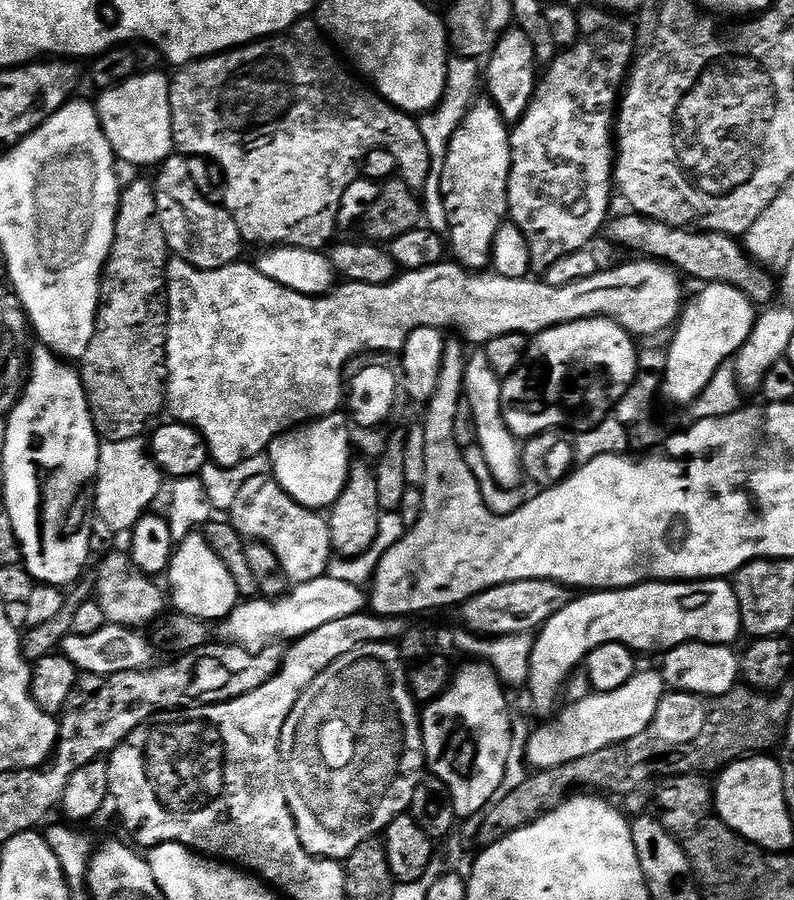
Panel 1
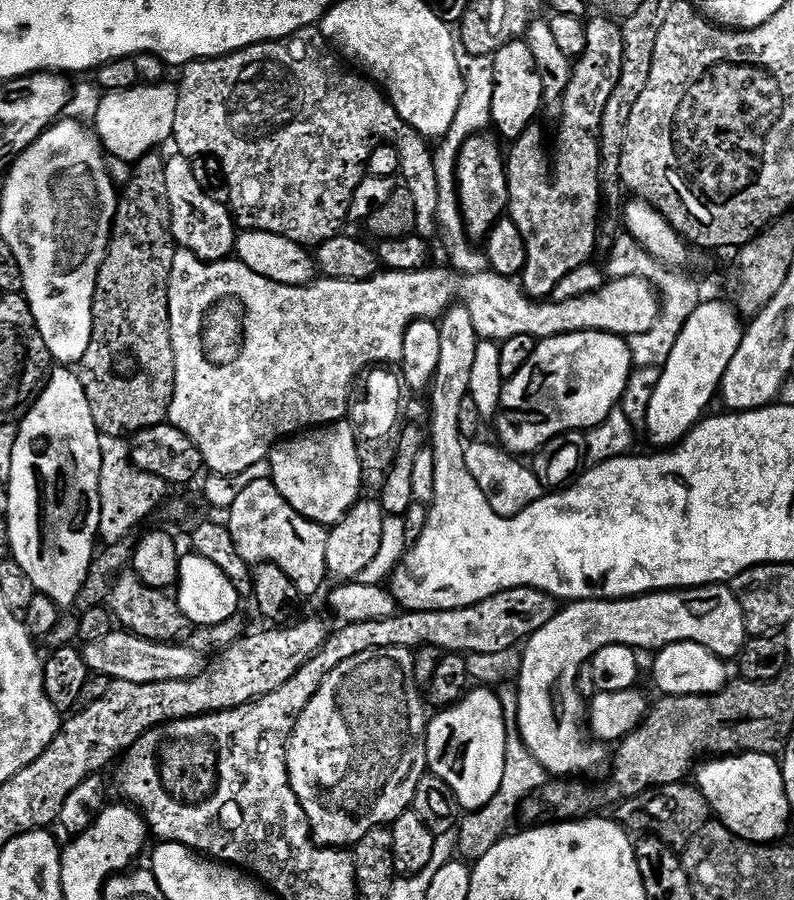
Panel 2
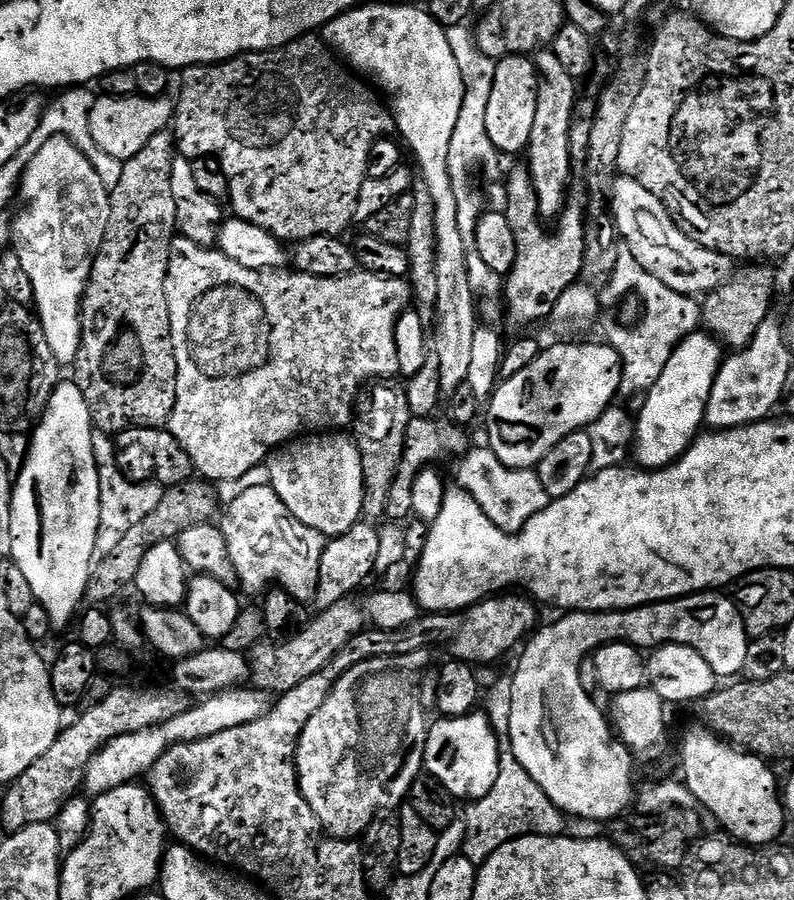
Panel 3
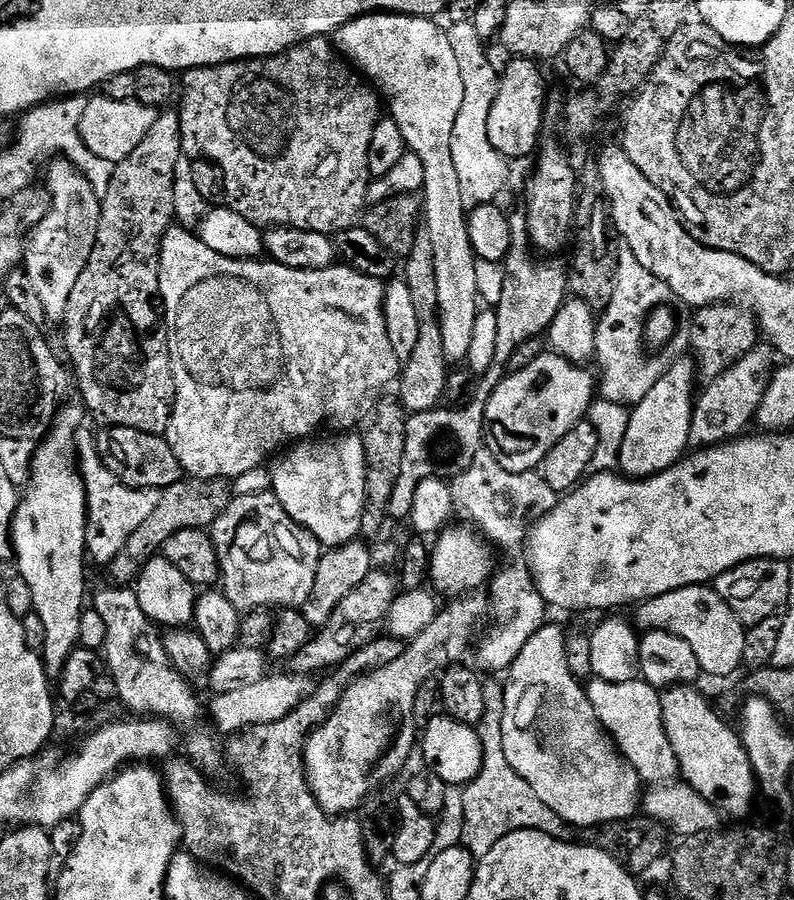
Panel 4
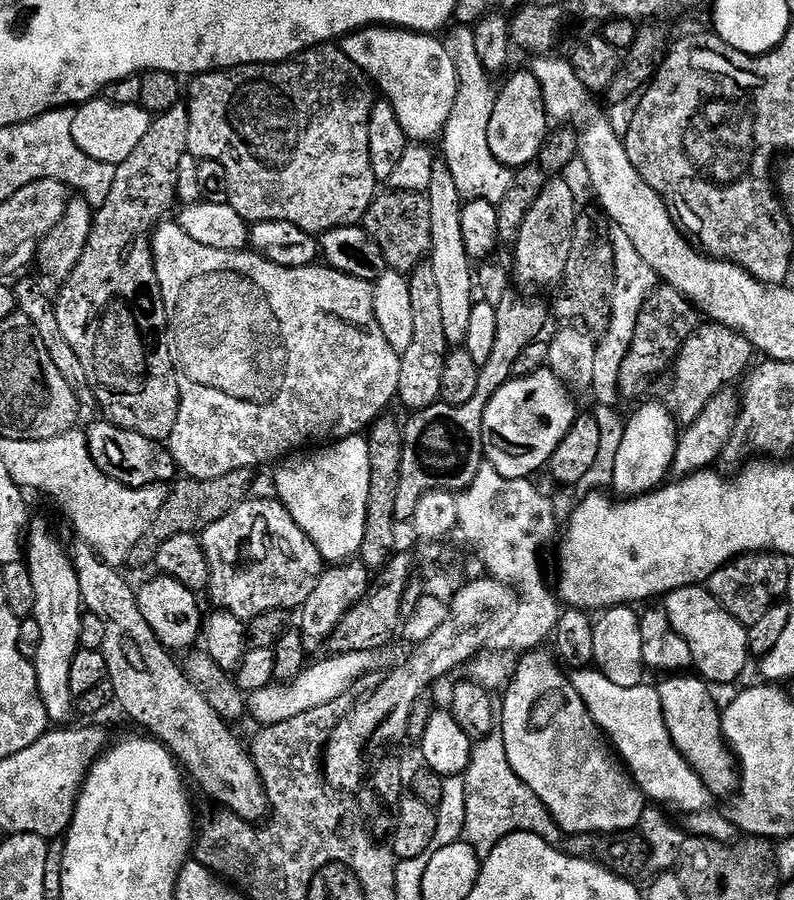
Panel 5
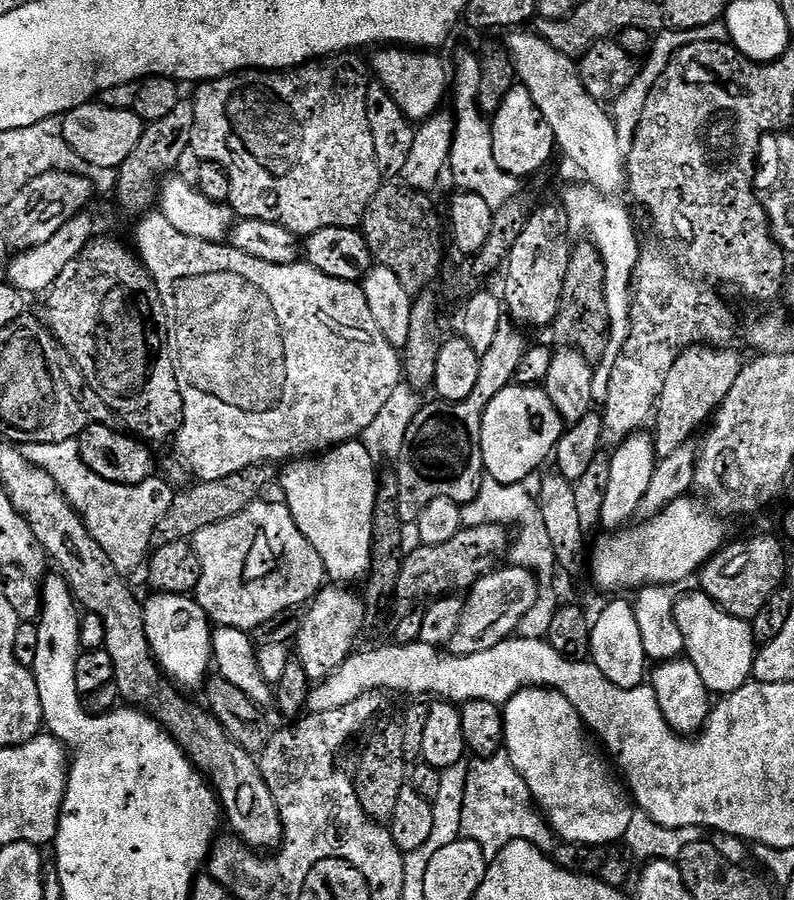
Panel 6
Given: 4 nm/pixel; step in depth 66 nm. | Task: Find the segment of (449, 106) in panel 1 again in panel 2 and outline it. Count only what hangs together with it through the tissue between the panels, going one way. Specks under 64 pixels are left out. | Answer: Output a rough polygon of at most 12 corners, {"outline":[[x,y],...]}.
{"outline":[[457,45],[458,112],[435,151],[437,237],[461,275],[489,269],[473,250],[455,192],[460,148],[491,121],[490,56]]}

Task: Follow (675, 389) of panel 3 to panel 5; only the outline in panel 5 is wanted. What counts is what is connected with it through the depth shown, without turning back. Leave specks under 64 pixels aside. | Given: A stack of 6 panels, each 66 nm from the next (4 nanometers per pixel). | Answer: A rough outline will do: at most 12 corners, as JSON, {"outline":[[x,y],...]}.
{"outline":[[664,402],[627,417],[615,455],[617,497],[665,483],[676,418]]}

